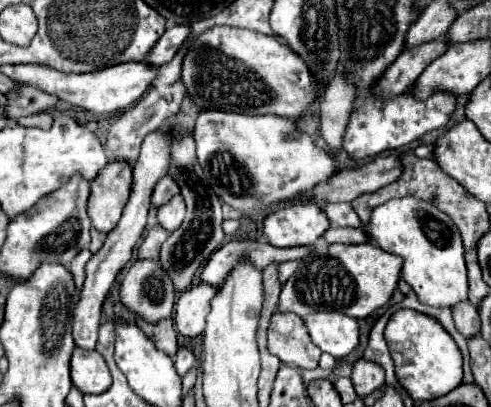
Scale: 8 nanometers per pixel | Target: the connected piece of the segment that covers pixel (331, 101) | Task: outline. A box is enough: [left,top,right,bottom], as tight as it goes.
[321,73,355,149]

